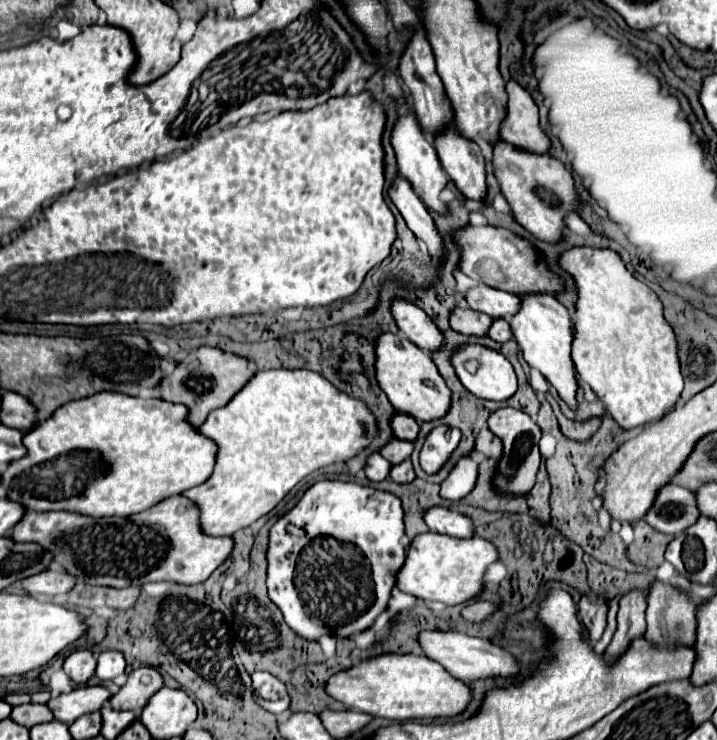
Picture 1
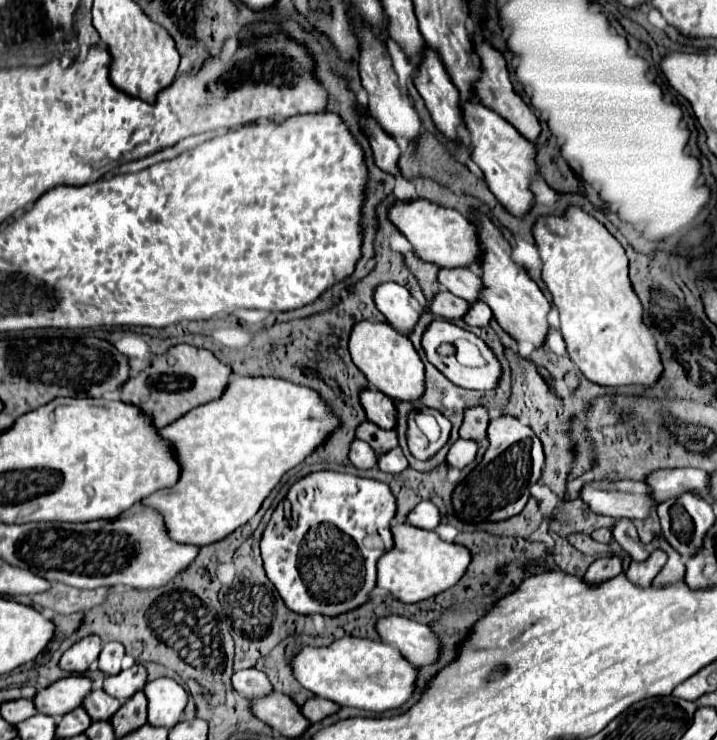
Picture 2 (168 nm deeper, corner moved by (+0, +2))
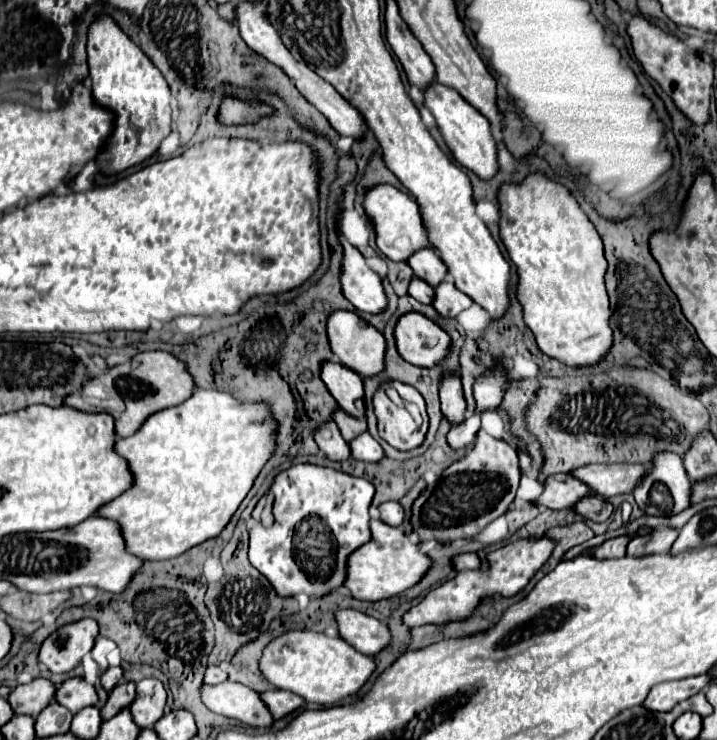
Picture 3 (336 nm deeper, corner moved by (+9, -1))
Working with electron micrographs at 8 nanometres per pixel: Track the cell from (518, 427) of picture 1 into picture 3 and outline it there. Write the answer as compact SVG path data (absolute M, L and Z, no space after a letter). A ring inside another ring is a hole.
M486 431L478 433L478 439L474 443L474 449L466 453L464 459L452 463L442 477L438 479L436 489L424 489L418 499L412 503L412 515L410 523L414 533L418 533L420 541L438 541L440 545L452 543L456 539L474 539L486 525L490 525L494 519L504 515L510 507L510 503L516 497L520 481L520 467L518 467L518 453L512 449L506 441L490 437Z

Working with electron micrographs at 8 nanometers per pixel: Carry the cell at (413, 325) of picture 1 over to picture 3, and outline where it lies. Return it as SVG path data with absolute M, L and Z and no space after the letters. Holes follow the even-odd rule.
M342 209L336 213L338 241L342 245L342 265L340 265L340 283L342 295L364 313L380 313L386 307L386 295L382 291L380 277L366 265L360 251L350 245L342 235Z

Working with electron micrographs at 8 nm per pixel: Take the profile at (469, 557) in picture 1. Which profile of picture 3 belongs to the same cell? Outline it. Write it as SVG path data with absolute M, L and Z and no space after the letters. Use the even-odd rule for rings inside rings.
M370 519L372 539L358 547L346 563L346 581L344 587L350 589L354 599L362 601L380 601L394 597L412 585L416 585L430 567L430 559L420 553L420 547L410 543L410 539L398 529L382 523L380 519Z

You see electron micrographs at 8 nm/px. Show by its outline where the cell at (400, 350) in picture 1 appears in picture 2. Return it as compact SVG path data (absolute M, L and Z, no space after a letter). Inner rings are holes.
M359 322L351 330L349 352L355 366L365 374L373 390L401 402L415 402L425 392L425 366L407 334L399 334L387 322Z

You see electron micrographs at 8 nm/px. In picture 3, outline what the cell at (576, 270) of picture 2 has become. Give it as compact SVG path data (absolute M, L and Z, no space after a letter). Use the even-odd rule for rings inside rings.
M532 171L520 183L502 183L498 189L498 213L500 213L500 239L506 247L508 259L516 265L518 285L516 299L522 305L524 321L534 333L538 347L568 365L598 363L608 351L610 339L610 309L606 299L606 287L602 275L606 273L606 259L602 255L602 239L594 225L580 209L572 193L558 181L548 179L544 173Z

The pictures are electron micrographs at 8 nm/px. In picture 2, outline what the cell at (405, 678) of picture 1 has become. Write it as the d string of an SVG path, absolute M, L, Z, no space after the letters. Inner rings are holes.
M345 636L325 648L303 648L295 660L295 678L313 694L333 700L339 706L351 706L369 712L397 710L413 698L417 686L417 666L397 648L367 638Z

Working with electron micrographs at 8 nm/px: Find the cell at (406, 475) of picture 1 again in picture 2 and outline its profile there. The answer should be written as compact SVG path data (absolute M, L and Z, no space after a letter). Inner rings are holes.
M393 448L387 454L379 456L377 464L379 464L379 470L389 472L389 474L399 474L399 472L403 472L407 468L407 460L405 460L401 448Z

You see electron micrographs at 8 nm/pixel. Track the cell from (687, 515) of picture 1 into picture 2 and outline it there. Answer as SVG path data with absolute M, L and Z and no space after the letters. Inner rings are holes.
M619 480L619 482L591 482L585 484L581 500L597 514L629 520L645 520L657 510L659 502L653 500L651 488L643 482Z

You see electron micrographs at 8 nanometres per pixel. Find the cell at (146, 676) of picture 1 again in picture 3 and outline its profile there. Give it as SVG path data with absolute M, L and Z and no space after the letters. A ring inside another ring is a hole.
M108 667L108 669L102 673L102 677L100 677L102 687L104 687L106 691L112 691L114 685L116 685L120 679L122 679L122 669L120 669L120 667Z

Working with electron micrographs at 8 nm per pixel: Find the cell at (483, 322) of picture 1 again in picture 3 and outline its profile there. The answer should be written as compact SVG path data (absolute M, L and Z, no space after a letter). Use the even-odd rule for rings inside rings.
M412 277L410 279L410 285L408 285L408 295L412 295L420 303L430 305L432 299L434 299L434 289L426 281L422 281L418 277Z

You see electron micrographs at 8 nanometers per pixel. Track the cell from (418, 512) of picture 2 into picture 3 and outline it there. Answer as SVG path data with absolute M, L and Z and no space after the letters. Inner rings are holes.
M386 501L386 503L380 503L378 505L378 511L380 511L380 519L386 523L386 525L400 525L402 519L404 519L404 511L400 507L398 501Z

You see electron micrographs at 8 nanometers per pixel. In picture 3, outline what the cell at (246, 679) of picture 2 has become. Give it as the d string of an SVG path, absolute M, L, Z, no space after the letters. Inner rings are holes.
M208 665L204 671L204 683L222 683L226 681L226 673L218 665Z

